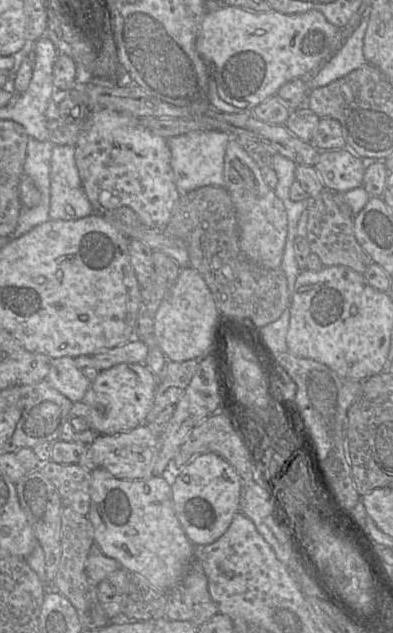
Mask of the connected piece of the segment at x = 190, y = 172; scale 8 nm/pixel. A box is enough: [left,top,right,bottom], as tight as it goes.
[167,130,231,196]

